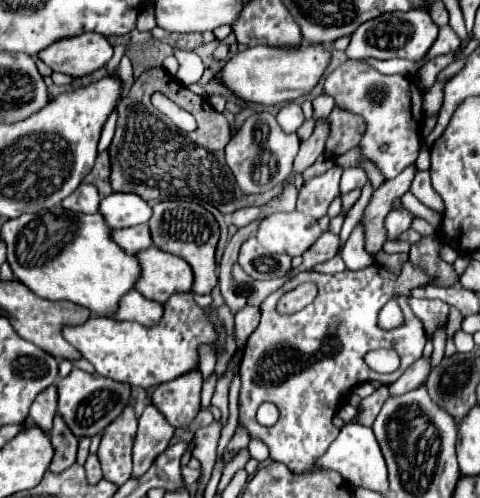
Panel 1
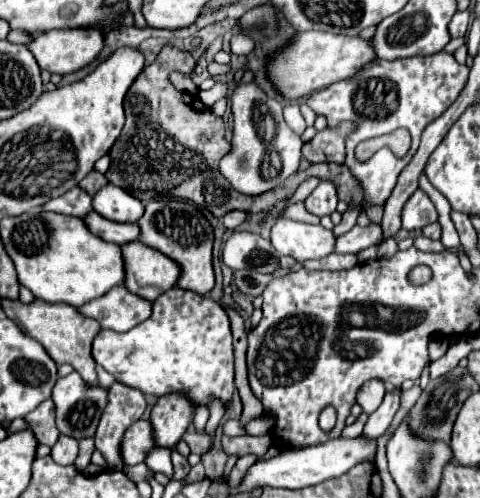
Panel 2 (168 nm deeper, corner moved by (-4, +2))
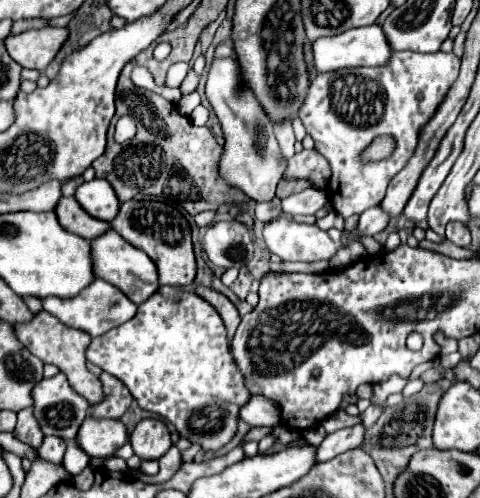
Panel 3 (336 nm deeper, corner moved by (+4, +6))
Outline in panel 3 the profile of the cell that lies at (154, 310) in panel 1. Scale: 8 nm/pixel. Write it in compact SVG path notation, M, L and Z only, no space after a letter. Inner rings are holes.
M96 278L92 284L88 284L88 288L84 288L74 298L60 300L60 298L52 296L52 298L46 298L42 302L42 306L44 306L46 312L56 316L62 324L68 324L70 328L88 332L92 338L102 336L110 328L116 328L116 326L128 322L136 314L136 304L132 304L132 300L128 300L128 296L124 292L120 292L116 286L112 286L112 284L108 284L106 280L100 280L100 278Z

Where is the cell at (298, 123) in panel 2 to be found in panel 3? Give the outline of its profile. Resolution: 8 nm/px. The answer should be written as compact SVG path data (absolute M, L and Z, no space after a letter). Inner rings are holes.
M278 124L274 128L276 140L280 144L280 150L284 154L284 158L290 158L294 154L294 132L292 132L292 124Z

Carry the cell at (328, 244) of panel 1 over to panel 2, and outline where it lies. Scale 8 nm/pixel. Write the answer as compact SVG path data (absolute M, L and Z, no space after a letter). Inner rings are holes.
M372 224L368 228L354 226L350 232L336 238L336 254L358 254L360 250L382 240L380 224Z

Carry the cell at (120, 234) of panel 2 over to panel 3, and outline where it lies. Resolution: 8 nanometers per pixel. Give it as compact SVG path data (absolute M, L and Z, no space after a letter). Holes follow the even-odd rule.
M60 198L54 212L56 212L56 218L62 228L66 228L68 232L74 232L76 236L86 238L86 240L92 240L92 238L100 236L100 232L110 230L108 222L88 216L88 212L84 212L80 208L76 198Z

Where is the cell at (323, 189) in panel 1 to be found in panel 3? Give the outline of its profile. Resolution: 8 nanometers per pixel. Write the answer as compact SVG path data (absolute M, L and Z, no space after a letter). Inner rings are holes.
M306 188L298 194L292 194L282 200L282 212L290 216L298 214L316 214L326 204L326 192L316 188Z

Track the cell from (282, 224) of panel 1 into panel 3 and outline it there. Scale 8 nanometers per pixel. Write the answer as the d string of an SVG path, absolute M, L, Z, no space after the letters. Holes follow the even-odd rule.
M286 216L266 224L264 242L272 254L286 262L330 260L338 252L338 246L324 230L314 224L294 222Z

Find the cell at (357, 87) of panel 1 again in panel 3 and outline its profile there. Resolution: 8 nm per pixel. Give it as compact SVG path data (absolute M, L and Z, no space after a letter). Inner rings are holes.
M396 52L384 68L342 68L314 78L298 118L314 138L316 150L332 168L326 194L342 218L362 214L366 208L378 206L384 200L390 178L412 158L422 128L444 102L458 78L458 68L460 58L456 54ZM378 136L394 138L396 148L392 156L378 162L362 160L362 152Z

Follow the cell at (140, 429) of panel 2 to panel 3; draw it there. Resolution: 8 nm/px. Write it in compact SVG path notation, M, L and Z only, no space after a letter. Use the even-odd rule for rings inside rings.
M86 416L80 432L76 434L78 448L82 448L88 456L110 456L126 442L126 426L120 420L100 420L94 416Z

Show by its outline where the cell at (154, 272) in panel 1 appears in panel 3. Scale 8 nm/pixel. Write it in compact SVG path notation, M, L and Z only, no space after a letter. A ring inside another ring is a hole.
M108 230L102 236L92 238L90 240L90 252L92 252L94 276L114 284L116 288L120 288L134 304L142 304L148 296L152 296L160 288L156 268L154 268L152 260L148 260L148 254L140 252L138 248L132 248L132 244L128 244L116 232Z

